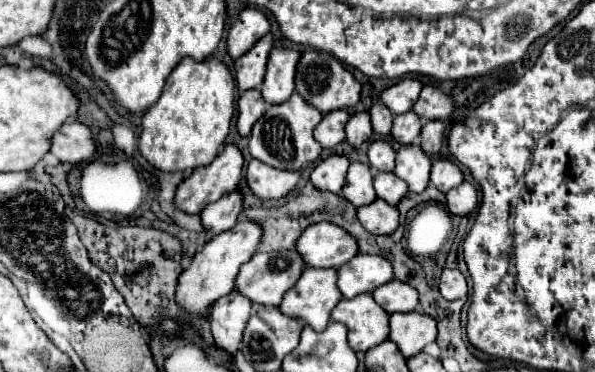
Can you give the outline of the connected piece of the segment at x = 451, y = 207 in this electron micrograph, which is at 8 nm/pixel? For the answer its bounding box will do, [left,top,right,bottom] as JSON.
[447,181,477,217]

